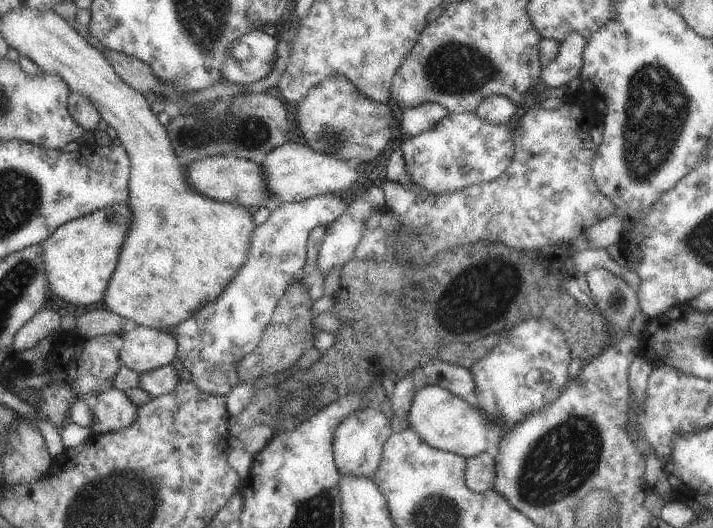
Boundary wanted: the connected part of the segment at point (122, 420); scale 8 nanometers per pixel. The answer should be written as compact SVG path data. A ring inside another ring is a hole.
M113 387L88 398L87 402L91 405L91 430L95 435L127 428L135 420L139 410L139 407L125 396L125 391L121 392Z

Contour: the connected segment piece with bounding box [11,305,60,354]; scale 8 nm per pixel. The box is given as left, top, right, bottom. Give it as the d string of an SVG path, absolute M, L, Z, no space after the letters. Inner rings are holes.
M44 305L15 332L11 348L15 354L27 348L33 348L39 340L51 335L59 323L57 312L46 309Z

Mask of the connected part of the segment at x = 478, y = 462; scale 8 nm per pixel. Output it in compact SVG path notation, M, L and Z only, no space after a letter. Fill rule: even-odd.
M481 452L466 459L464 472L465 486L471 492L485 492L495 480L495 461L489 454Z

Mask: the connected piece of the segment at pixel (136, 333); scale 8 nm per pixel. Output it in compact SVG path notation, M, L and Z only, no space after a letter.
M136 325L120 334L123 347L118 351L120 365L135 372L149 372L169 365L176 356L177 344L170 331Z

